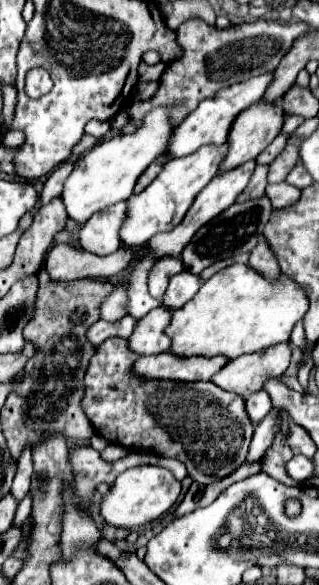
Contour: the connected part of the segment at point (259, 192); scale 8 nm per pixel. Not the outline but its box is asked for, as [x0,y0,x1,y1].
[237,164,269,202]

